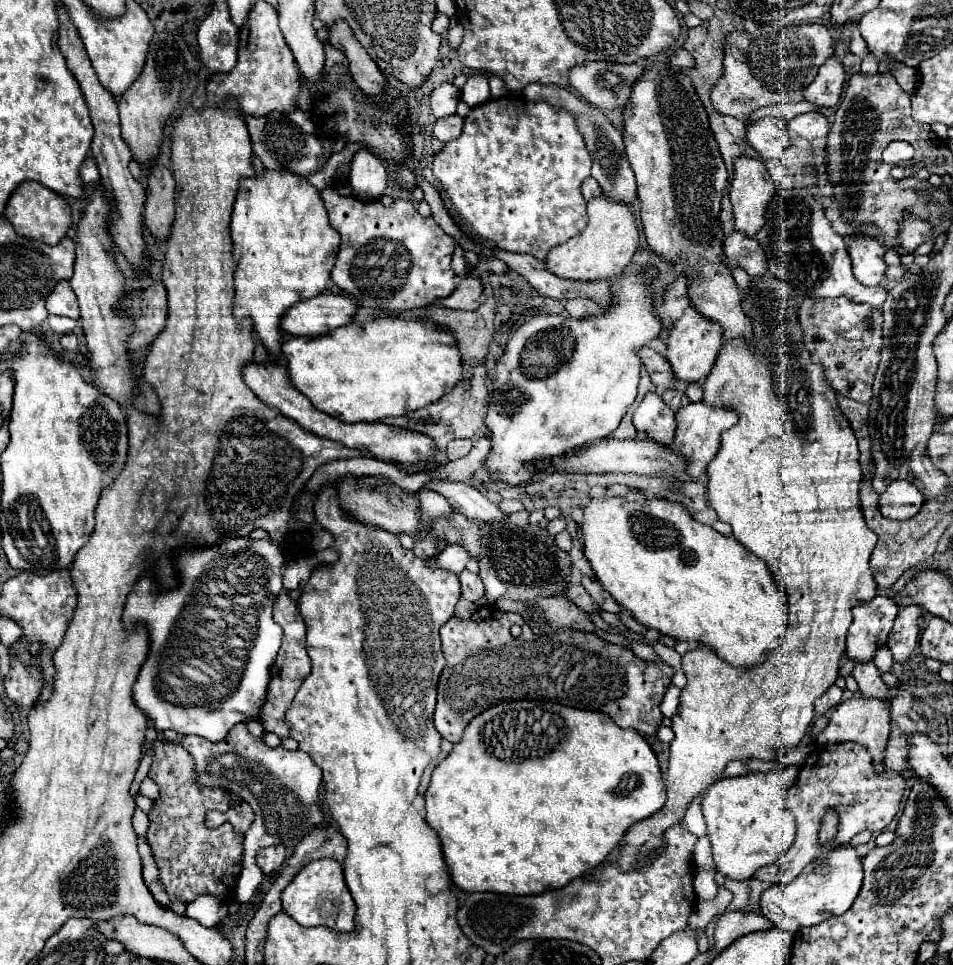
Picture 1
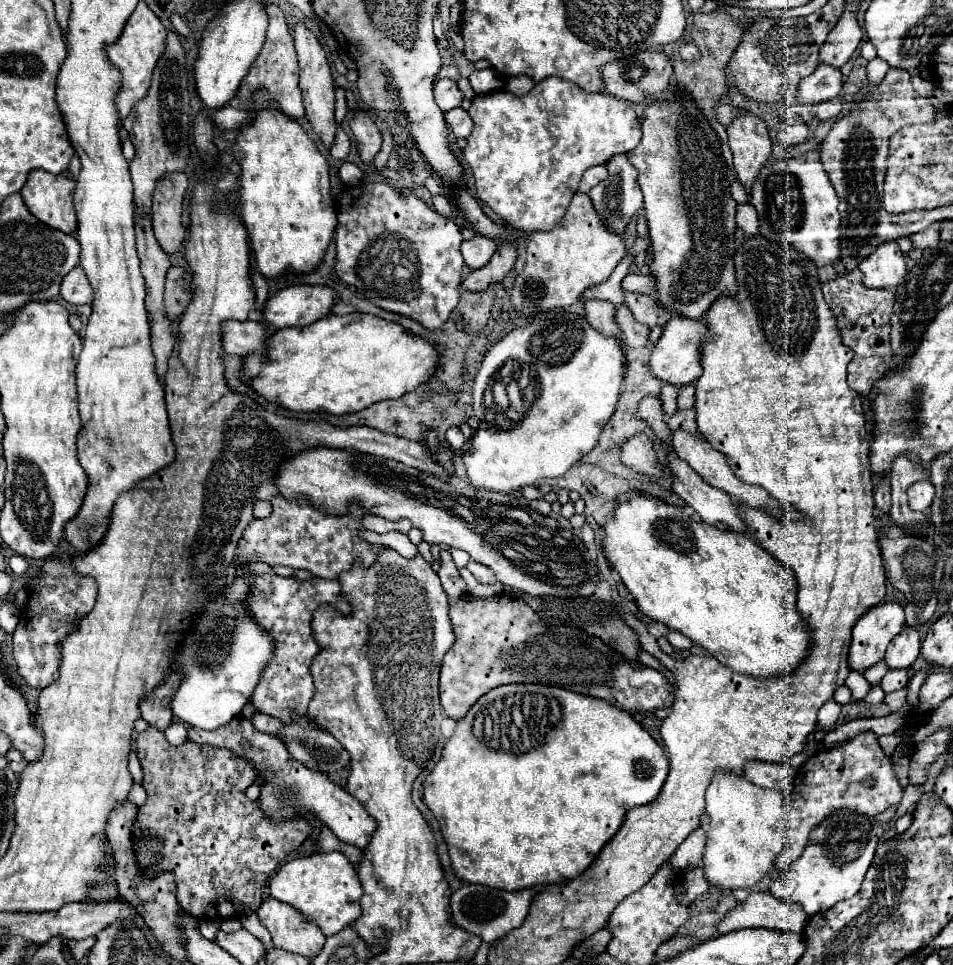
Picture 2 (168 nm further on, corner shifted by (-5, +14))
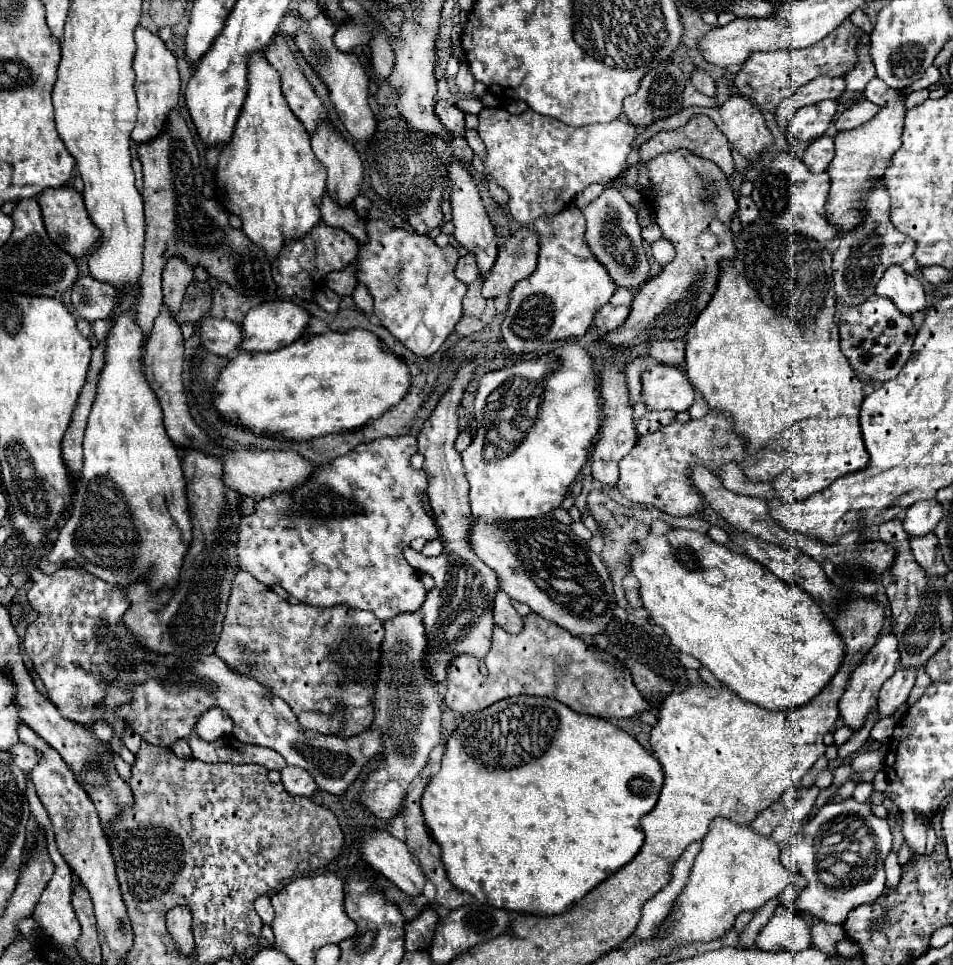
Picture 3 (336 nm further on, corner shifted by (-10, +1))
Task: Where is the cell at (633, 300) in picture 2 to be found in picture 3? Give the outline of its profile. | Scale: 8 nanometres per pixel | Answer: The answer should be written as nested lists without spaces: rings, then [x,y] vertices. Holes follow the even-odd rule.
[[[649,341],[649,355],[661,363],[683,365],[685,341]]]

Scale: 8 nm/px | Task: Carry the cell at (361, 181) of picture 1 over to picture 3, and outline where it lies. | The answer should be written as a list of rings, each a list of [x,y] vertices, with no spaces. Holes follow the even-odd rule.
[[[323,13],[315,19],[309,19],[303,23],[307,25],[307,29],[301,29],[295,35],[295,45],[297,49],[305,55],[307,63],[319,73],[319,77],[327,83],[329,91],[331,91],[331,101],[335,105],[335,111],[339,115],[339,119],[343,121],[345,129],[353,135],[355,141],[359,143],[369,143],[369,139],[373,137],[375,129],[377,129],[377,119],[367,103],[369,93],[369,69],[367,65],[361,63],[361,59],[357,55],[351,53],[339,53],[333,45],[333,35],[337,31],[337,25],[331,25],[331,21],[327,21],[327,17],[323,17]]]

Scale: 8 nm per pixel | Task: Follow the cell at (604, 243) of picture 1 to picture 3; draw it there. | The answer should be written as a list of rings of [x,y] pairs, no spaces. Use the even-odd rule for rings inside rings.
[[[569,205],[555,217],[533,221],[539,237],[537,269],[531,277],[519,281],[511,291],[505,321],[501,325],[507,347],[521,353],[537,353],[551,339],[583,337],[593,323],[595,313],[609,303],[619,285],[607,273],[607,267],[595,259],[585,241],[585,217],[579,207]]]

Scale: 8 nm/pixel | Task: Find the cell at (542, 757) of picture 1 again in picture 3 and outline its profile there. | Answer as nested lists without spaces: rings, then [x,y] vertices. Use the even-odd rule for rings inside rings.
[[[519,695],[519,697],[503,699],[495,705],[489,705],[487,709],[471,717],[465,717],[459,723],[459,727],[447,741],[447,753],[441,761],[439,773],[433,775],[433,779],[429,781],[421,797],[421,809],[423,809],[427,829],[431,831],[433,839],[441,847],[441,859],[447,869],[447,877],[459,891],[467,891],[477,901],[493,905],[493,907],[501,907],[507,911],[557,915],[557,913],[567,911],[585,893],[589,893],[593,887],[597,887],[601,881],[605,881],[611,873],[615,873],[619,867],[629,863],[631,857],[637,855],[645,839],[639,819],[655,807],[657,797],[663,787],[663,779],[665,779],[665,773],[663,773],[661,763],[623,729],[613,727],[605,719],[579,715],[555,699]]]

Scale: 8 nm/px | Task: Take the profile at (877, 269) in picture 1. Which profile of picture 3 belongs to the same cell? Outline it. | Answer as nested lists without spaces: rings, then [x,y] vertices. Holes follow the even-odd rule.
[[[891,265],[883,273],[881,281],[875,287],[875,293],[879,297],[891,299],[897,305],[897,309],[907,315],[913,315],[915,311],[921,311],[927,307],[925,289],[921,281],[905,273],[901,265]]]

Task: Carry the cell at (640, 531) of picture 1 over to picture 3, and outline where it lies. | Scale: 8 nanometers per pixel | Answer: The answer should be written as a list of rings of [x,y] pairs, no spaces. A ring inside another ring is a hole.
[[[669,529],[665,535],[657,535],[655,531],[649,531],[647,539],[639,541],[635,545],[635,553],[629,559],[629,573],[633,577],[637,577],[637,581],[639,581],[639,597],[643,601],[643,607],[649,611],[649,619],[653,619],[655,625],[659,625],[661,629],[665,629],[667,637],[671,639],[671,645],[675,645],[681,653],[687,653],[687,655],[693,655],[695,659],[699,659],[701,665],[705,665],[723,685],[727,685],[729,689],[733,689],[735,693],[739,693],[739,697],[745,699],[745,701],[749,701],[749,703],[755,703],[755,705],[765,707],[765,709],[779,709],[779,711],[787,711],[787,709],[795,709],[799,705],[805,705],[807,701],[811,701],[827,685],[827,681],[837,673],[837,669],[841,665],[841,659],[843,659],[843,653],[845,653],[845,645],[839,639],[835,627],[831,625],[827,613],[821,609],[821,605],[811,595],[807,595],[797,585],[791,585],[791,583],[775,577],[769,569],[765,569],[757,561],[749,559],[747,555],[733,553],[725,545],[719,545],[719,543],[711,541],[703,533],[687,531],[687,529]],[[709,567],[717,567],[717,569],[721,569],[725,573],[725,581],[721,585],[713,587],[713,585],[705,583],[703,571],[709,569]]]

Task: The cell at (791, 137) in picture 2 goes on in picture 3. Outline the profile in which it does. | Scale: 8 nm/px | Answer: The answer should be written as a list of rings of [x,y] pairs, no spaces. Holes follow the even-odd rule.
[[[819,137],[817,141],[813,141],[807,151],[805,151],[805,165],[811,169],[811,171],[823,171],[829,167],[831,163],[831,157],[835,155],[835,145],[833,145],[833,139],[831,137]]]

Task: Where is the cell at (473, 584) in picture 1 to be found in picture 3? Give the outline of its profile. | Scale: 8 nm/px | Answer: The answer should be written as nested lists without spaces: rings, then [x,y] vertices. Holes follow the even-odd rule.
[[[503,591],[495,593],[493,619],[495,619],[497,625],[503,625],[503,629],[507,629],[507,631],[511,631],[511,633],[519,633],[519,629],[523,627],[521,615],[513,609],[511,597],[507,597],[507,593],[503,593]]]

